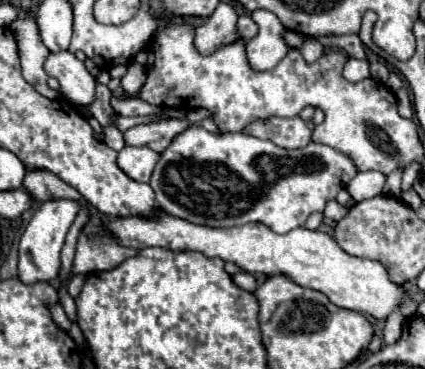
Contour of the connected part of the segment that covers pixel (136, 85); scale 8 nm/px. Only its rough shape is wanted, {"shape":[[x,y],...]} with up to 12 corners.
{"shape":[[136,61],[122,77],[122,89],[128,95],[140,91],[146,81],[146,69]]}

